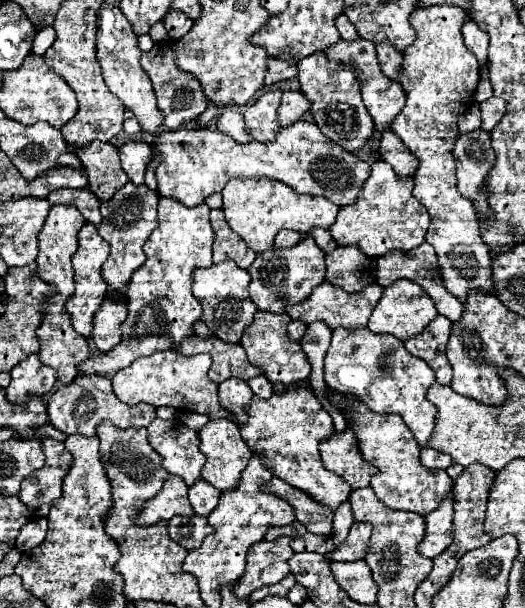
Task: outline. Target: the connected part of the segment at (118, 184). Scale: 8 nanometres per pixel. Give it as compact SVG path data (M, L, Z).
M94 140L90 146L76 150L76 156L86 168L90 192L96 194L100 202L110 200L116 190L120 190L128 182L128 176L124 174L124 170L120 170L116 146Z

